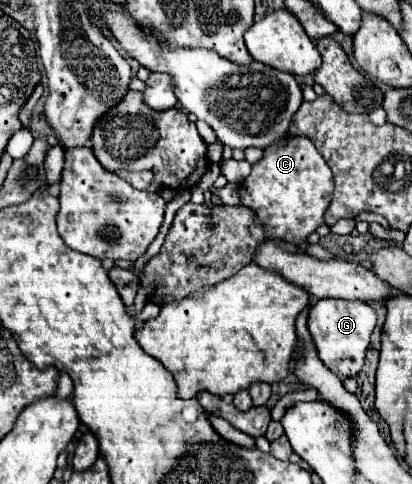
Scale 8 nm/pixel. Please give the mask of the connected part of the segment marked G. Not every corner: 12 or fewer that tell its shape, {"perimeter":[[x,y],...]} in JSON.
{"perimeter":[[325,298],[307,328],[341,378],[363,368],[377,316],[367,302]]}

